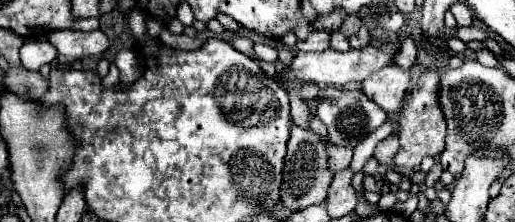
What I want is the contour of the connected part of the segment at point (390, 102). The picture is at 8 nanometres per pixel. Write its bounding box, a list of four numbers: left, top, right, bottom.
[362,65,412,115]

